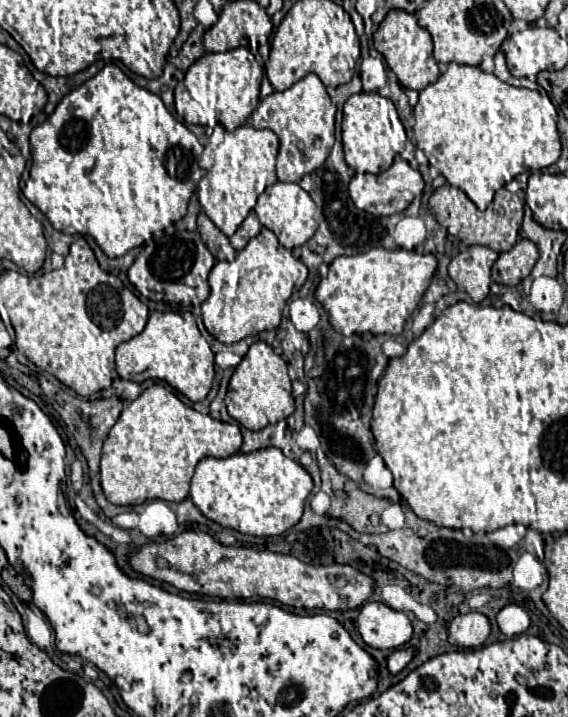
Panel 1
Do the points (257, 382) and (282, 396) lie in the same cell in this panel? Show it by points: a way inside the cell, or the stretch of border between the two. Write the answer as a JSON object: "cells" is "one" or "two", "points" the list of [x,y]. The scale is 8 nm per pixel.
{"cells":"one","points":[[269,385]]}

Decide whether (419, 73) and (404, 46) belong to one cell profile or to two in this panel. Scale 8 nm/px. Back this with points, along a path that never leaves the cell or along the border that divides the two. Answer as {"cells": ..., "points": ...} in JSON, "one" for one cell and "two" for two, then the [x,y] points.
{"cells":"one","points":[[412,71]]}

